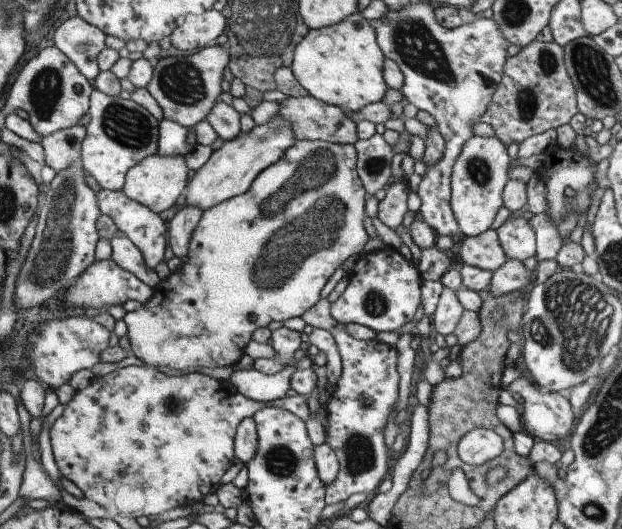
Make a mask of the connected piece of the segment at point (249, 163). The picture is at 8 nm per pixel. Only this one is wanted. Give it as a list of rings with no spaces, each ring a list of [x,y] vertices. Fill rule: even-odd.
[[[281,114],[274,115],[267,123],[256,125],[249,132],[242,132],[233,139],[224,141],[220,149],[213,151],[207,163],[197,170],[188,182],[186,204],[205,211],[218,203],[241,195],[252,181],[279,158],[296,142],[292,123]]]

